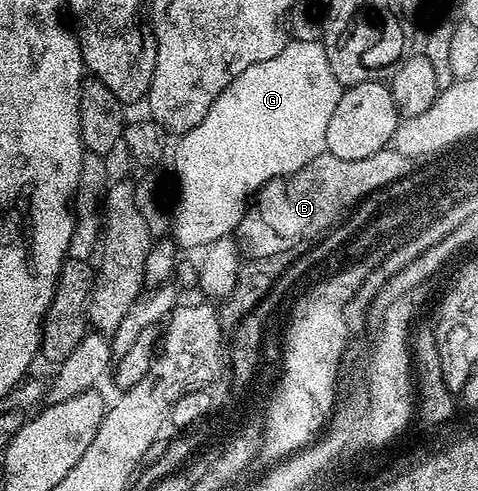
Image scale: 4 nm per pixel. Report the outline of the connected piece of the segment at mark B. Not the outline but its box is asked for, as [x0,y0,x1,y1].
[234,145,410,259]

